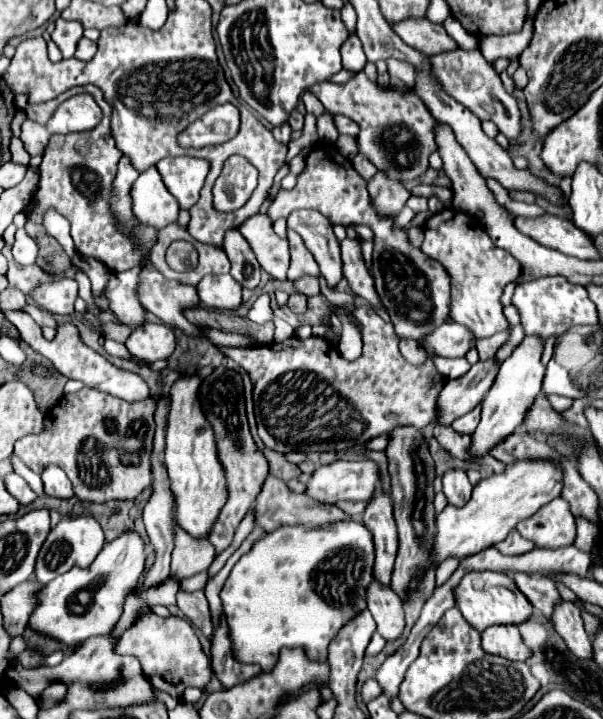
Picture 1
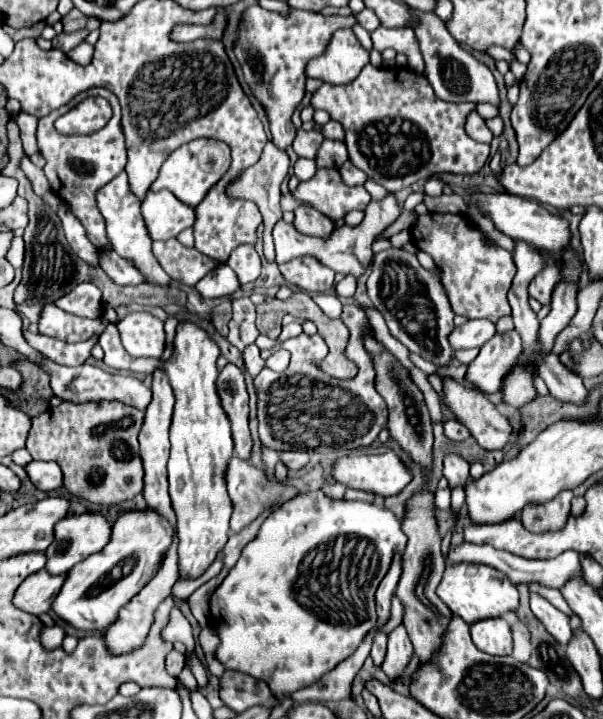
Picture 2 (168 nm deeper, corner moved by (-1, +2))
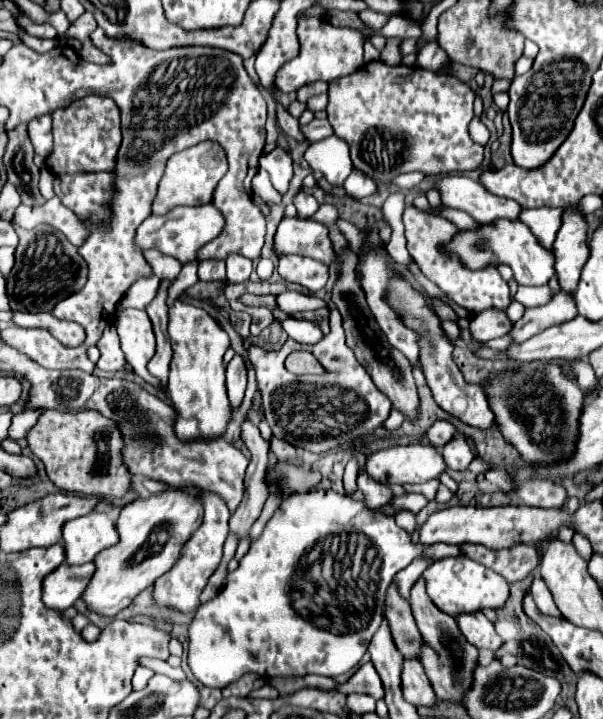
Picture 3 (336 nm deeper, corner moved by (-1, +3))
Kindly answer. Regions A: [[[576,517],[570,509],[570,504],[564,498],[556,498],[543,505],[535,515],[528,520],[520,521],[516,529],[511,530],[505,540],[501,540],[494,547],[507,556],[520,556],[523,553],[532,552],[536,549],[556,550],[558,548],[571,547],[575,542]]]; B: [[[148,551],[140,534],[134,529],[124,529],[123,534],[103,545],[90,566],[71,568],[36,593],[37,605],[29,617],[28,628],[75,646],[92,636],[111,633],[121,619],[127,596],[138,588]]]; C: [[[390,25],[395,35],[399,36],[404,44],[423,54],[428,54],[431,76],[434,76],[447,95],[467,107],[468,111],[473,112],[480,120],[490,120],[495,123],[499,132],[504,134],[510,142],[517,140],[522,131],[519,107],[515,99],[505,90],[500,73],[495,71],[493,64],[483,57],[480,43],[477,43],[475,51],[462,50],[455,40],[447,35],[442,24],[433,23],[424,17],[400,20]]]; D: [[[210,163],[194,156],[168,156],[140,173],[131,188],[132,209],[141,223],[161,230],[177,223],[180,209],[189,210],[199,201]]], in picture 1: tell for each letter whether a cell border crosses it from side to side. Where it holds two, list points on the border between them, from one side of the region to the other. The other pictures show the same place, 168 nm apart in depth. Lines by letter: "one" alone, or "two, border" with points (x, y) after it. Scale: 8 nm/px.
A: two, border (516, 529), (527, 538), (538, 548)
B: one
C: two, border (458, 47), (451, 51), (441, 51), (429, 56)
D: two, border (156, 166), (164, 186), (174, 197), (180, 208)

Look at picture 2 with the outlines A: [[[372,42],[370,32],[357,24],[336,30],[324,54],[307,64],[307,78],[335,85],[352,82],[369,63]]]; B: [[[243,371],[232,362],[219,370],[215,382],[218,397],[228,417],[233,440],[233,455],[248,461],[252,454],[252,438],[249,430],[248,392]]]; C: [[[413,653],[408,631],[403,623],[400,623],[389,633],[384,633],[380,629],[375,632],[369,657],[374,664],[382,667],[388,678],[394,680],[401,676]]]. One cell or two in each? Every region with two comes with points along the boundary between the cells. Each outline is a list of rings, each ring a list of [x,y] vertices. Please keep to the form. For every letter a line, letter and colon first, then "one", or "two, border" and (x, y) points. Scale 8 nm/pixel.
A: two, border (351, 28), (355, 37), (368, 51)
B: one
C: two, border (387, 633), (384, 649), (381, 665)

